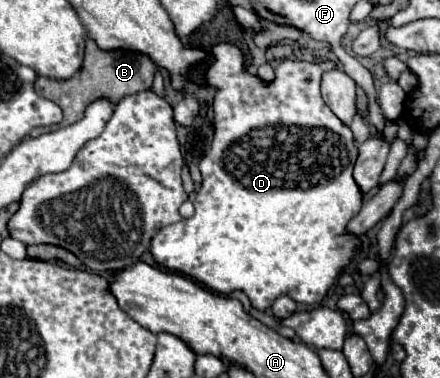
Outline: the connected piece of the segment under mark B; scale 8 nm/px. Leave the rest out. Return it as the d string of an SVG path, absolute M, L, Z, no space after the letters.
M86 40L86 58L84 58L84 64L80 68L78 74L74 74L74 78L68 78L68 80L50 80L50 78L44 78L44 76L38 76L36 78L36 92L42 96L42 98L48 98L52 100L54 104L58 104L64 112L64 118L60 124L52 124L52 126L40 126L40 128L34 128L30 132L32 138L40 136L40 134L46 134L46 132L52 132L52 130L58 130L62 126L68 126L68 124L74 124L78 120L84 118L84 110L90 102L98 100L98 90L102 90L102 94L114 94L114 98L124 98L128 94L136 94L136 92L144 92L144 90L150 90L152 86L152 80L154 80L154 72L156 72L156 66L152 64L152 60L144 54L136 54L136 52L128 52L128 50L114 50L114 52L104 52L96 46L94 40Z

